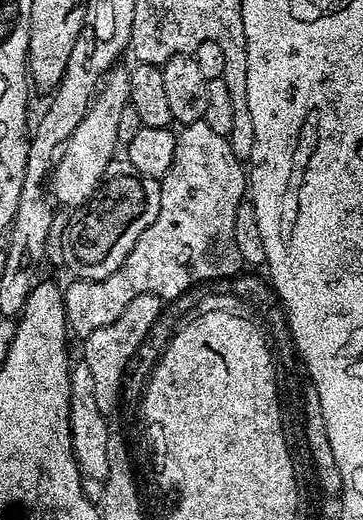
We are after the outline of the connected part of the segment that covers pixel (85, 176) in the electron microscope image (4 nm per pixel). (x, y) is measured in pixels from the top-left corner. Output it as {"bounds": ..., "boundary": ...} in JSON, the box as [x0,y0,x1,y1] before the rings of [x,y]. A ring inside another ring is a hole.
{"bounds":[47,67,129,206],"boundary":[[[114,67],[105,74],[88,111],[79,120],[78,126],[53,162],[47,189],[58,206],[84,206],[99,187],[101,176],[109,164],[115,160],[116,153],[113,152],[119,149],[119,118],[123,116],[123,107],[129,105],[129,69],[121,68]]]}

